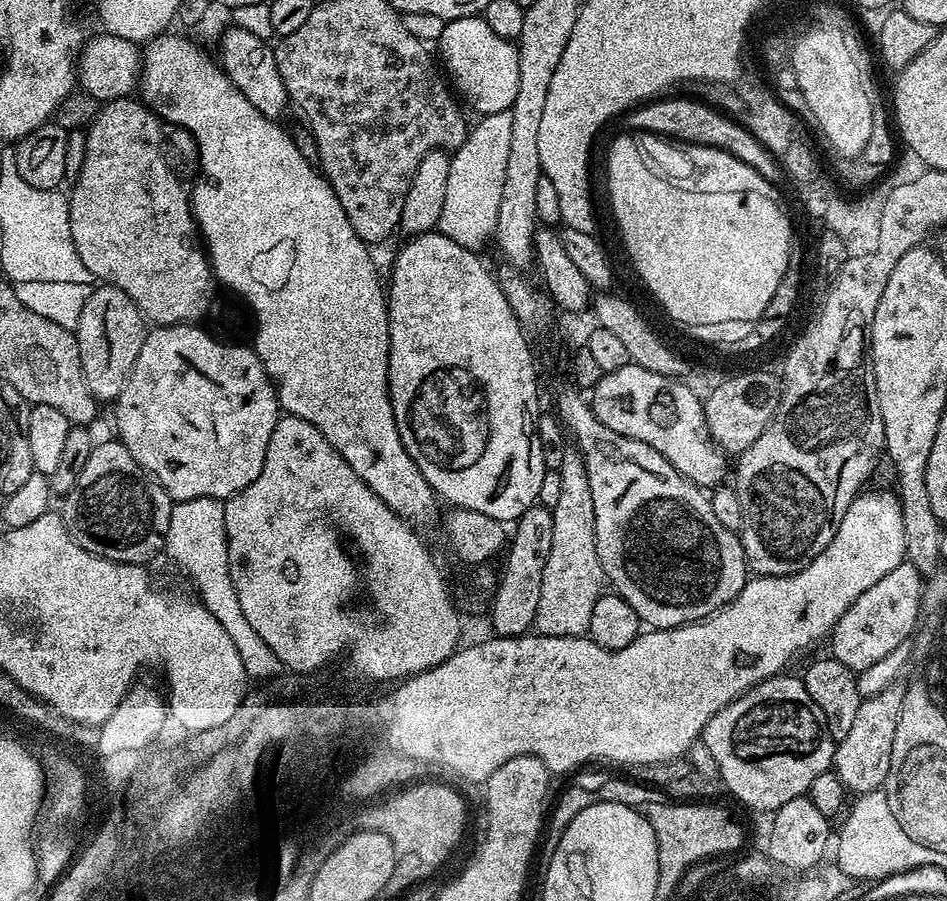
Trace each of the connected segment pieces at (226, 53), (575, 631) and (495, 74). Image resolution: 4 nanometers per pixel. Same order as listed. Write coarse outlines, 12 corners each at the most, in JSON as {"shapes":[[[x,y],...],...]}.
{"shapes":[[[235,26],[218,63],[267,120],[289,107],[273,45]],[[589,475],[561,477],[535,629],[581,636],[606,577]],[[479,15],[445,23],[450,84],[477,114],[511,108],[520,53]]]}

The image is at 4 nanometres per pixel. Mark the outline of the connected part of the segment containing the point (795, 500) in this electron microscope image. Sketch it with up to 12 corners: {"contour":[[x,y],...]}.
{"contour":[[796,464],[734,487],[757,576],[792,576],[844,517]]}

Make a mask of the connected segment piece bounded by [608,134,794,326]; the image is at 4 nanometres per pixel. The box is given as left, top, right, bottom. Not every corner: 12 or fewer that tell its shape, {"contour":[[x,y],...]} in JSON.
{"contour":[[608,148],[608,200],[678,323],[755,322],[787,270],[787,211],[688,196]]}

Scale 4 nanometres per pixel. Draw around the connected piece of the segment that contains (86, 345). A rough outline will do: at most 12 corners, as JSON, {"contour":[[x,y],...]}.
{"contour":[[92,288],[75,328],[84,377],[115,402],[146,317],[122,289]]}

